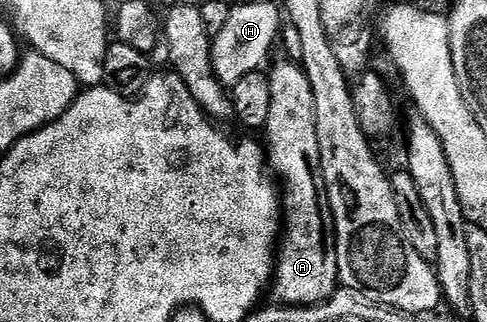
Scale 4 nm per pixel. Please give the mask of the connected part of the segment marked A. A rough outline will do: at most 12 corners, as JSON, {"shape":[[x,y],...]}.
{"shape":[[271,65],[264,149],[282,177],[275,303],[340,290],[314,80]]}

